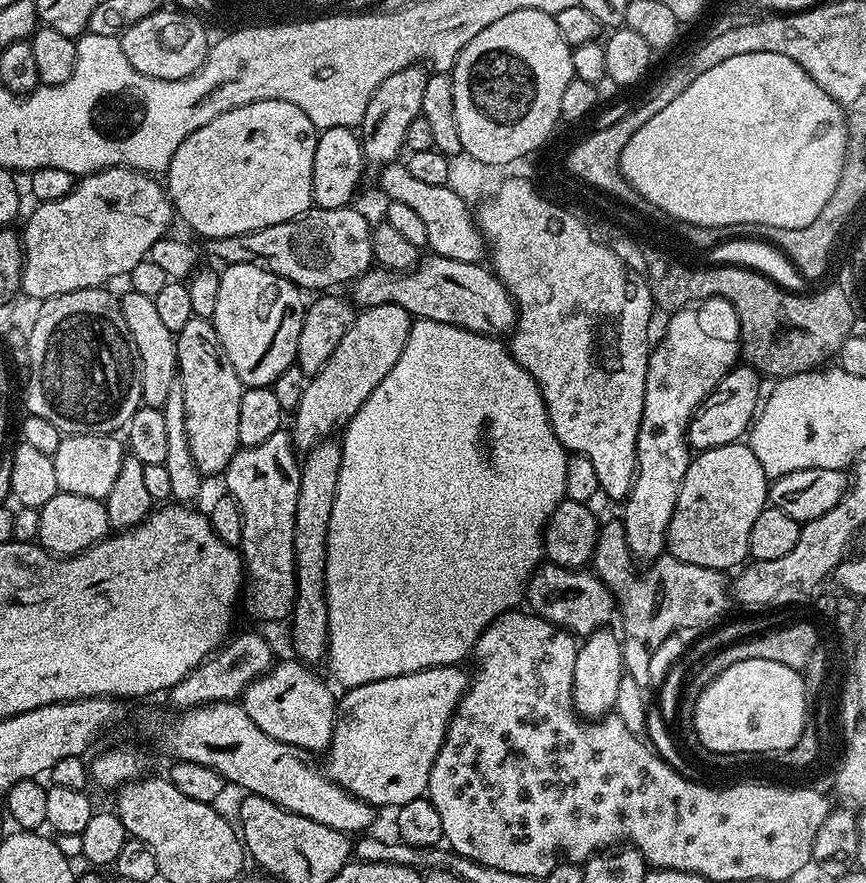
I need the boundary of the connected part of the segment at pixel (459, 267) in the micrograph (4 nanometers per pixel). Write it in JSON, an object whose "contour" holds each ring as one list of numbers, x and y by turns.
{"contour":[[428,254,415,268,403,272,373,266,351,285,350,300,357,309,397,304,414,318,446,322,483,336,500,338,503,332,504,335,511,333,516,326,516,304,491,267,484,265,483,268,482,265,480,262,454,262,454,258]]}

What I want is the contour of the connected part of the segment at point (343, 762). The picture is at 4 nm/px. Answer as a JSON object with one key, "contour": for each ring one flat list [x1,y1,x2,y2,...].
{"contour":[[463,667,428,668,424,672,402,674,398,678,382,678,378,682,347,689,338,700,336,725,330,746,326,750,326,775,349,794,367,804,395,810,406,802,421,799,427,793,430,766,438,758,438,750,446,738,446,730,460,698,468,689,470,679]]}

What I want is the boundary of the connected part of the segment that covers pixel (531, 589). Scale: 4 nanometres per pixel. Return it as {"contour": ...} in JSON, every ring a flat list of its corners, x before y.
{"contour":[[547,562,541,563,528,579,526,604,535,615,560,625,577,638,589,636,598,628,608,628,618,608,612,591,596,577,595,571,563,568]]}

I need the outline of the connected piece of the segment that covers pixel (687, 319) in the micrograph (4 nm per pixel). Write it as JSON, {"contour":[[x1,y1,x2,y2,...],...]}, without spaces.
{"contour":[[712,296,689,307,671,313,667,317,668,325,664,328,664,344,651,349,648,354,646,370,646,394,642,422,638,430,636,443,636,477,632,483,632,491,623,501,624,516,622,523,626,534,626,546,630,550,633,561,651,562,665,555,668,547,668,527,670,518,676,509,678,490,682,486,682,478,686,478,690,449,688,446,688,424,692,415,700,407,702,401,714,390,714,386,728,373,728,369,737,363,740,356,740,323,738,314,729,300,721,296]]}

